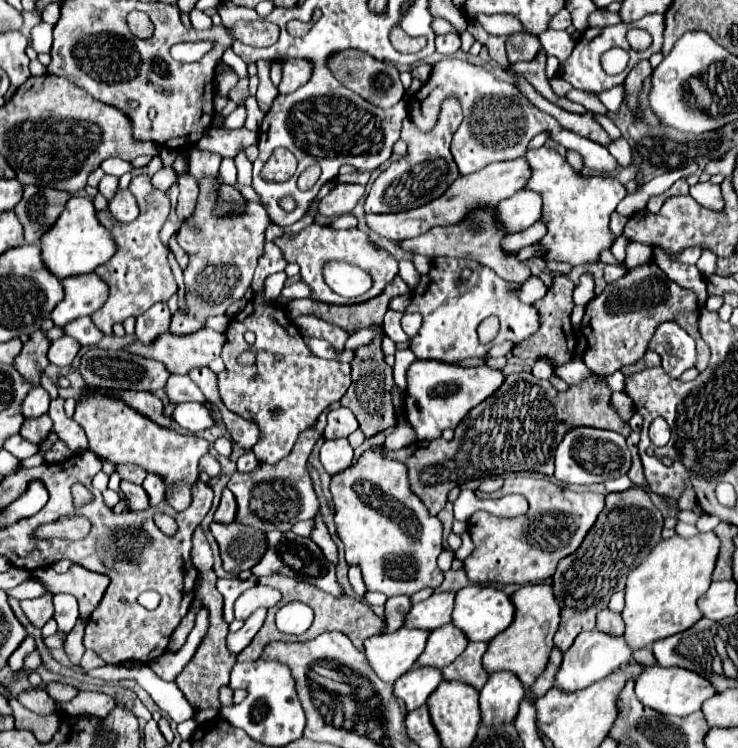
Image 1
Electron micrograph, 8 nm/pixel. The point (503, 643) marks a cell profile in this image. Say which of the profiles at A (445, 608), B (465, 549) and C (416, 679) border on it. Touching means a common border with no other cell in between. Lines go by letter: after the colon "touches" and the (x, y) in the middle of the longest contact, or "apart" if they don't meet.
A: apart
B: apart
C: apart

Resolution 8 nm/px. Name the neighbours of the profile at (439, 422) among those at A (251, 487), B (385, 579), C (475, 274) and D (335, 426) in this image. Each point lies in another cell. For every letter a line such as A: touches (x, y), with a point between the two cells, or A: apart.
A: apart
B: apart
C: touches (436, 359)
D: apart

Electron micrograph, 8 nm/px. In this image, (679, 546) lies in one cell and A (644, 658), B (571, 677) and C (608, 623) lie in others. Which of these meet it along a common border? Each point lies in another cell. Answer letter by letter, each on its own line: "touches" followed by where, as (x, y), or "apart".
A: touches (642, 647)
B: touches (627, 642)
C: touches (624, 623)

